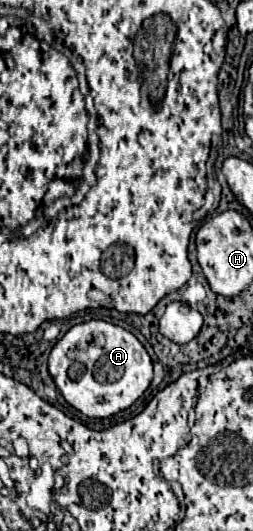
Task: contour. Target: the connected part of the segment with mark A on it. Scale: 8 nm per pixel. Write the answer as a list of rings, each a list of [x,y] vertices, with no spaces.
[[[104,320],[74,324],[52,348],[48,370],[64,400],[88,418],[108,418],[132,406],[152,380],[152,360],[140,340]]]

